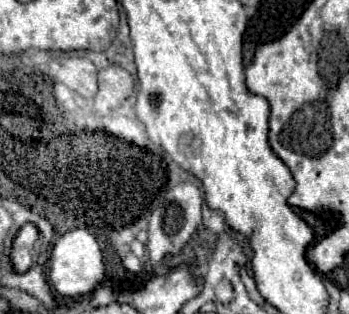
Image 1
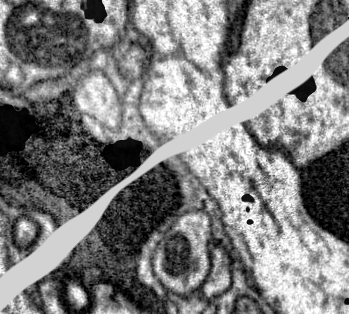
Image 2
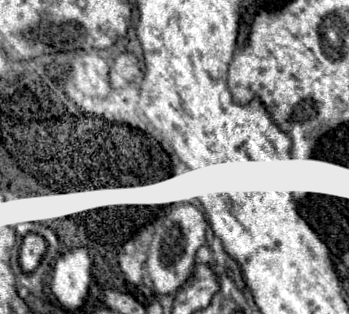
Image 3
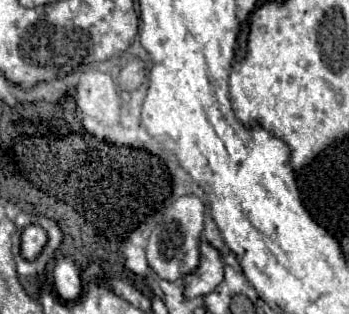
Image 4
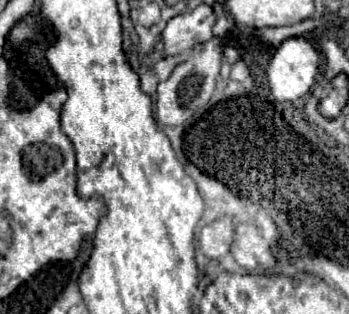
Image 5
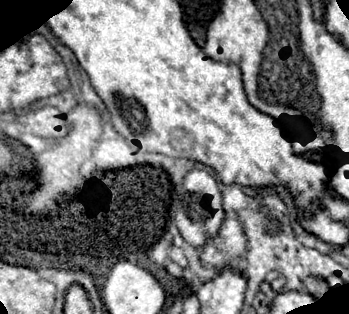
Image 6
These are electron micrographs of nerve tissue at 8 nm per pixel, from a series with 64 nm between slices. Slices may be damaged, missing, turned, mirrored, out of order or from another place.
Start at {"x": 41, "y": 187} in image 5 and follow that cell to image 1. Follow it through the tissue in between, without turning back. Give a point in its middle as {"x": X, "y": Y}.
{"x": 310, "y": 77}

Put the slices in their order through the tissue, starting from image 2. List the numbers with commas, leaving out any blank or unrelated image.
2, 4, 3, 5, 1, 6

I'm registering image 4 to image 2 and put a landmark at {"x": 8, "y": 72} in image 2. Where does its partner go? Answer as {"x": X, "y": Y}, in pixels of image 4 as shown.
{"x": 15, "y": 80}

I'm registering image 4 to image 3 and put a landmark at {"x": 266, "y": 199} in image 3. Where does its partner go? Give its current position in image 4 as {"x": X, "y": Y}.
{"x": 265, "y": 185}

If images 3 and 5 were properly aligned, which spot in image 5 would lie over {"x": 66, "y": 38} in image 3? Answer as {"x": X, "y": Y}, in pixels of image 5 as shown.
{"x": 261, "y": 281}

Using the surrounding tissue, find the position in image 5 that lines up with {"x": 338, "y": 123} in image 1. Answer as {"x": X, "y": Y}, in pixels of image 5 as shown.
{"x": 8, "y": 161}

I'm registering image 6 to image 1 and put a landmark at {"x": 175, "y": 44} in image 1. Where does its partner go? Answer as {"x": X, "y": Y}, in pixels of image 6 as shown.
{"x": 126, "y": 55}

